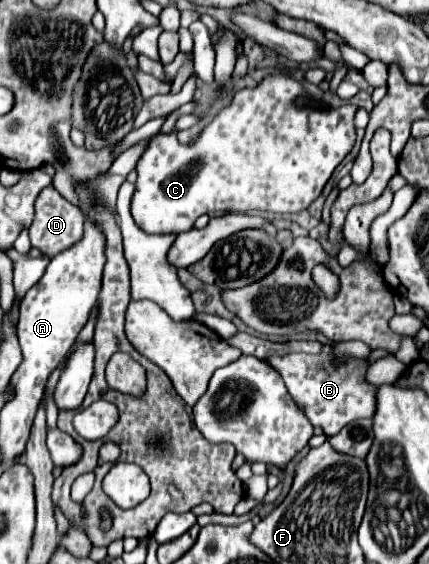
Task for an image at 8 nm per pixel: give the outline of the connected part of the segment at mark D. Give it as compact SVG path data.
M48 186L40 192L38 200L36 200L36 216L34 216L34 222L30 226L30 242L32 242L32 248L38 248L42 254L54 258L56 254L64 252L66 248L72 248L78 240L82 240L84 236L84 218L80 214L80 210L72 204L68 204L58 192L54 186Z

